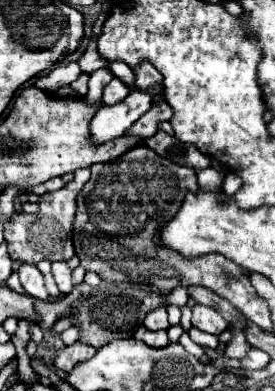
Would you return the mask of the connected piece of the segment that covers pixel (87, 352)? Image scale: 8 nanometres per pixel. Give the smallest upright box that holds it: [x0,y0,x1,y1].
[55,342,97,372]

